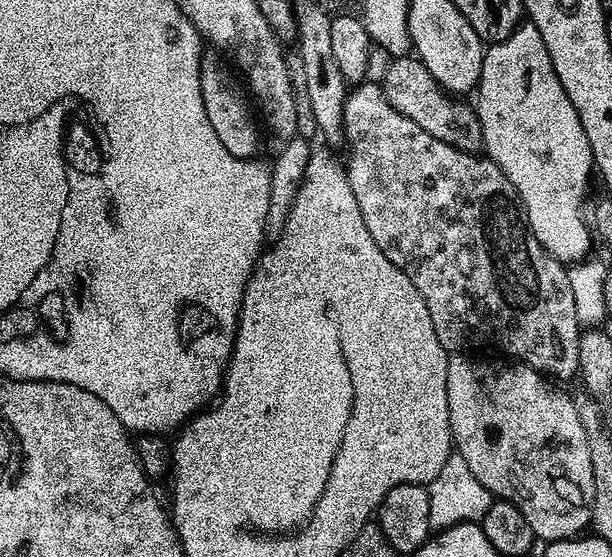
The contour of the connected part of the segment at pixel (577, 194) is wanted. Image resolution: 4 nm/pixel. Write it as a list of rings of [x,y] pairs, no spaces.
[[[519,22],[514,32],[504,37],[504,41],[491,43],[485,48],[477,95],[476,110],[482,126],[485,154],[517,189],[526,226],[536,241],[540,241],[542,248],[559,263],[573,265],[583,262],[591,254],[592,230],[588,222],[586,190],[590,187],[590,171],[592,175],[595,170],[594,158],[584,125],[580,125],[580,117],[576,117],[576,109],[572,109],[572,101],[568,101],[568,93],[564,93],[560,77],[556,77],[544,37],[540,37],[540,29],[536,29],[534,23]]]

